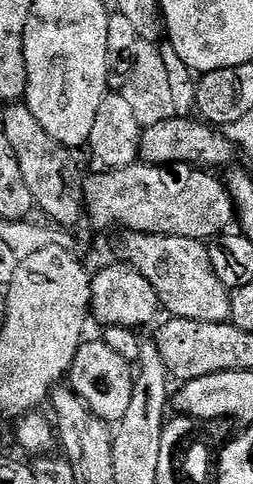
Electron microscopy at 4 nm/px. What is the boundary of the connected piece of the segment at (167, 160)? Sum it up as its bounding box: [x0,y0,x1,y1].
[140,116,234,172]

